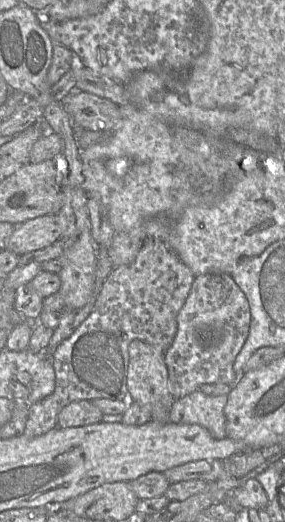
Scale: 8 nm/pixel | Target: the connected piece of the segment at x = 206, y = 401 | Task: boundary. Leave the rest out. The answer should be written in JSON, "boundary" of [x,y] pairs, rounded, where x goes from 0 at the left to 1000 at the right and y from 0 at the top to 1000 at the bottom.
{"boundary":[[[702,747],[618,766],[596,785],[596,808],[691,812],[723,820],[754,841],[782,841],[793,831],[786,782],[800,755],[737,759]]]}

